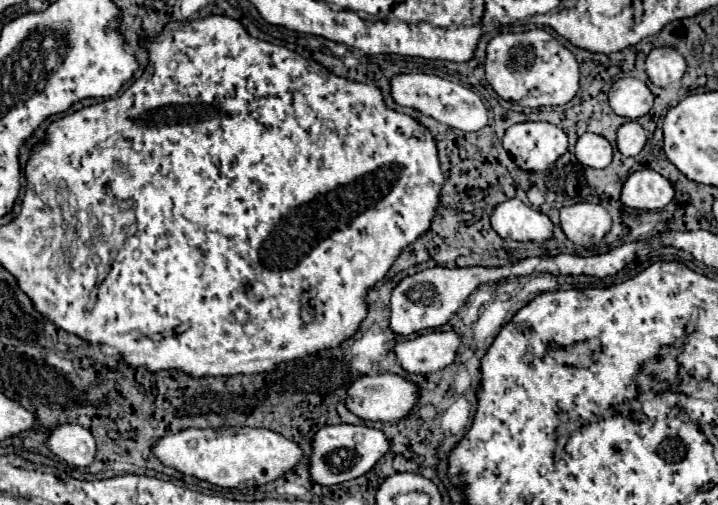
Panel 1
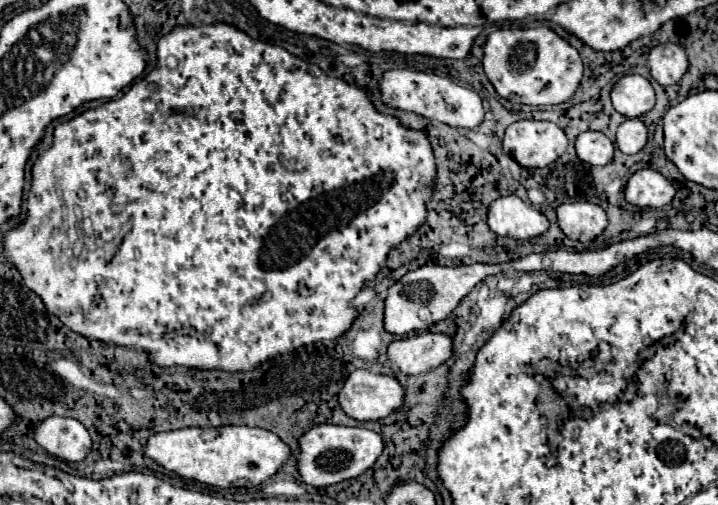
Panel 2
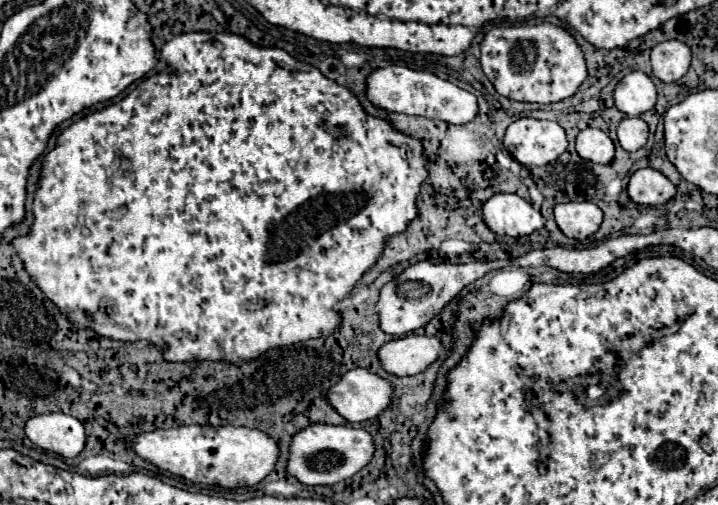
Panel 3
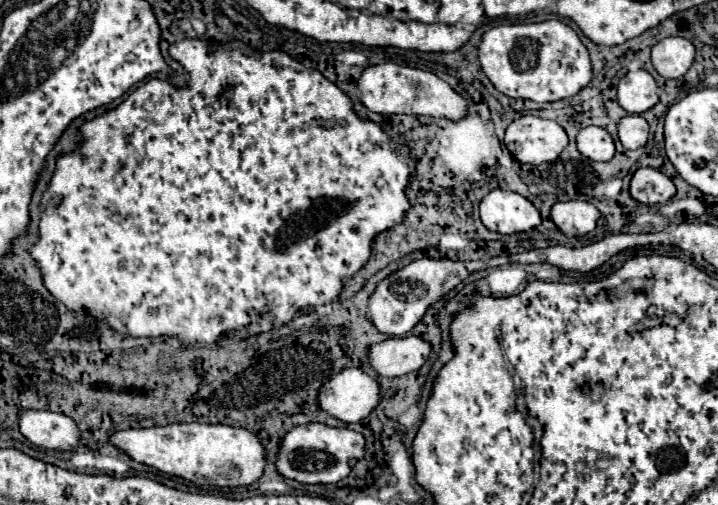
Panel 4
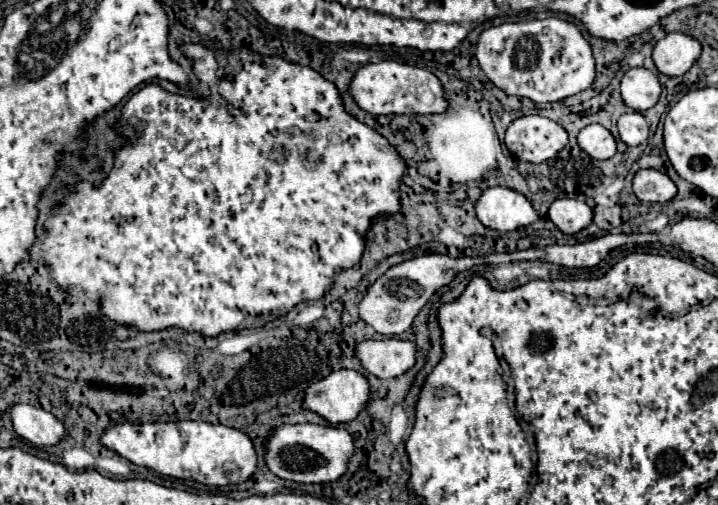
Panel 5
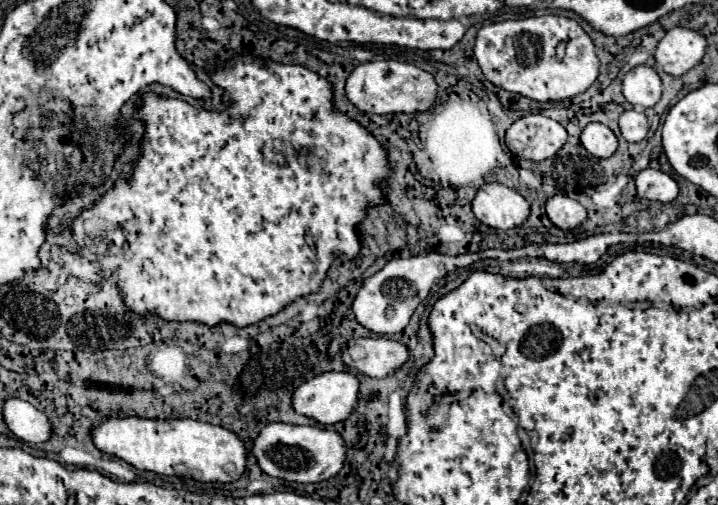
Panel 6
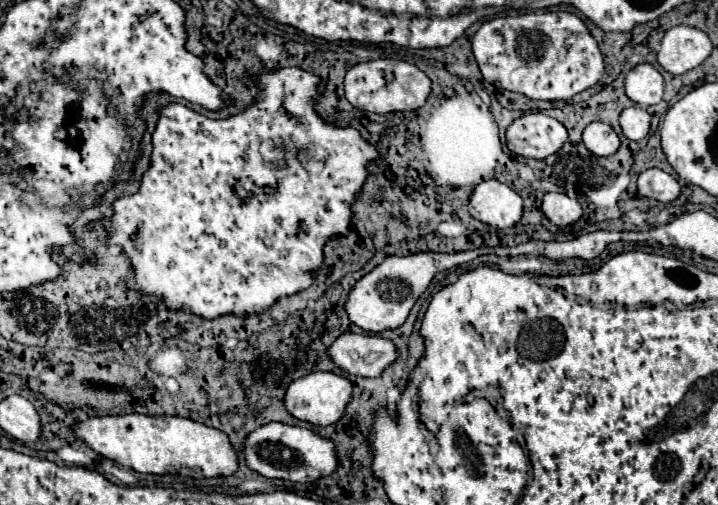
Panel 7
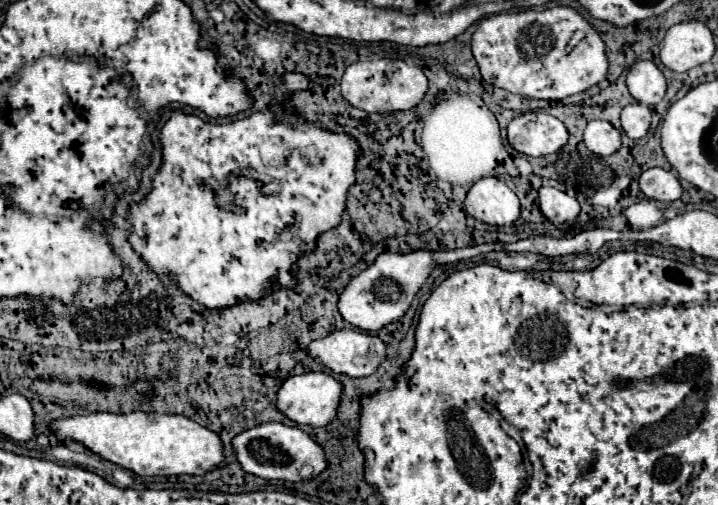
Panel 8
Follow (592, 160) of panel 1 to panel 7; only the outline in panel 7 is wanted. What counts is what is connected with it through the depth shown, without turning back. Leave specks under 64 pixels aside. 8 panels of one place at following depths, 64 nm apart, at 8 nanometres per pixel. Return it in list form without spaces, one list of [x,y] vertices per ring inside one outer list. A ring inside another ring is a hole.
[[[592,122],[584,130],[584,144],[596,156],[610,156],[620,148],[620,138],[612,126],[604,122]]]

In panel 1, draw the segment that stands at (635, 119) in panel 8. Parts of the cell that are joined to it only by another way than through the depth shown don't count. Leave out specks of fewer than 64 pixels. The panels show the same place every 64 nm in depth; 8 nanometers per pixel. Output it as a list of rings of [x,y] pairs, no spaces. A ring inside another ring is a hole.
[[[630,120],[618,128],[616,146],[624,156],[636,156],[646,144],[646,130],[636,122]]]

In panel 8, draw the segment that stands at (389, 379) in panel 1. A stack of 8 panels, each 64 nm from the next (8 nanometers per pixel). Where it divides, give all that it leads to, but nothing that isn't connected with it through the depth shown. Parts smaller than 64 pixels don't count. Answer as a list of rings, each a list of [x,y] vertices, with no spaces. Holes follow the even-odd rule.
[[[310,372],[300,376],[290,376],[276,392],[276,408],[296,424],[308,426],[324,426],[330,424],[336,414],[336,404],[340,402],[340,382],[336,382],[330,374]]]

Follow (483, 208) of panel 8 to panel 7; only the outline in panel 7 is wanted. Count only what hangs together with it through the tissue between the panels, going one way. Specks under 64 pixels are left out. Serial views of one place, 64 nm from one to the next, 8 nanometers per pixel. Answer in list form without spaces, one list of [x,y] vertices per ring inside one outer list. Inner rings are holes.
[[[498,180],[480,182],[468,202],[468,210],[476,220],[496,228],[514,226],[522,216],[522,208],[522,198]]]

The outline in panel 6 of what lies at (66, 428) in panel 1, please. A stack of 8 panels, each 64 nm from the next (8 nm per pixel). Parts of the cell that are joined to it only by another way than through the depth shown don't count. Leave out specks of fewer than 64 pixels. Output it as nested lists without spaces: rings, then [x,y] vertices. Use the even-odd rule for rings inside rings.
[[[8,398],[2,406],[2,416],[8,430],[24,442],[38,444],[38,442],[48,440],[50,436],[50,422],[46,414],[36,410],[26,400]]]

